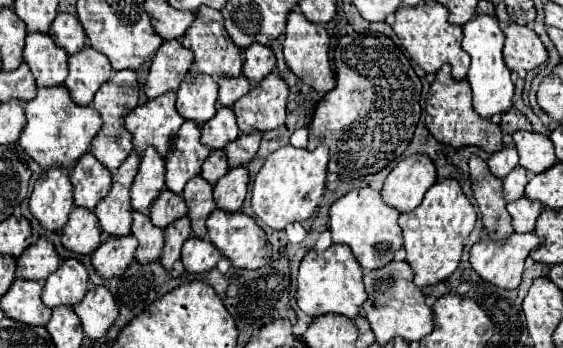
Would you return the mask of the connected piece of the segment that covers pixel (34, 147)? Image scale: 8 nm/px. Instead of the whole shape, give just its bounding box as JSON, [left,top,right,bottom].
[19,86,103,168]

